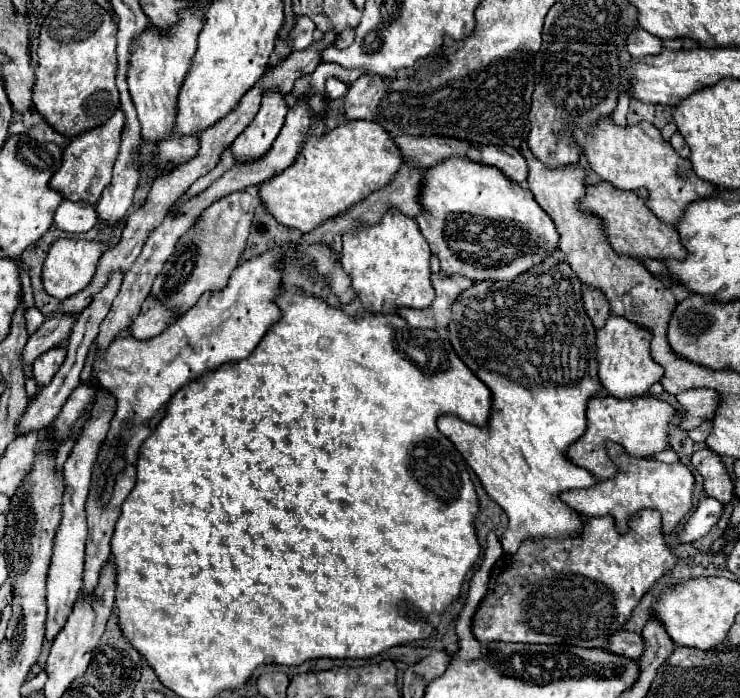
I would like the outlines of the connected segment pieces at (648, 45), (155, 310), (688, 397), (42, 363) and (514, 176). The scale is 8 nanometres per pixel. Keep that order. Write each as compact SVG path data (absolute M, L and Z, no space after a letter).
M636 28L636 30L632 30L632 34L628 36L628 46L626 46L626 50L630 52L632 58L640 60L640 58L650 56L650 54L660 54L660 50L662 50L662 40L656 38L656 36L652 36L652 34L648 34L648 32L642 30L642 28Z
M148 296L140 314L134 318L134 322L130 322L130 332L136 340L150 340L158 336L162 330L166 330L172 322L174 314L162 302L156 302Z
M708 388L684 390L676 396L676 400L682 406L678 426L684 430L690 430L690 428L698 426L700 422L710 420L718 406L718 394Z
M52 348L46 354L42 354L40 358L36 358L34 366L32 366L32 378L36 380L38 386L46 386L52 376L58 372L58 368L62 366L66 358L66 348Z
M482 146L482 164L498 168L512 182L522 184L528 178L528 166L522 154L510 146Z

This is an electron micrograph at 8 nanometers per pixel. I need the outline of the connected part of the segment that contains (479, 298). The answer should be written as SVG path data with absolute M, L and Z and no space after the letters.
M546 256L540 264L516 276L512 282L474 282L470 288L462 290L452 304L452 322L448 324L450 344L476 378L488 386L492 410L484 426L442 414L438 418L438 430L464 456L492 500L506 510L510 526L500 538L506 554L514 554L528 536L576 536L584 524L582 516L568 508L558 494L566 488L588 488L596 482L588 470L566 460L566 448L586 430L588 400L602 392L596 368L596 328L584 312L580 288L580 280L566 262Z

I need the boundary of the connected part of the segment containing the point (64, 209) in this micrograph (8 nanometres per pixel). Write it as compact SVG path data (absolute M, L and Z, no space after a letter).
M62 200L62 204L56 208L56 214L54 214L54 226L70 234L88 232L96 224L98 224L96 208L86 202Z

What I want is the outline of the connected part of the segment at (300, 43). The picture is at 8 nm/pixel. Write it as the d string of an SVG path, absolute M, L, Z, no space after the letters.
M300 16L296 18L296 26L290 34L290 42L292 42L292 50L304 50L312 44L312 32L314 32L314 22L308 18L308 16Z

